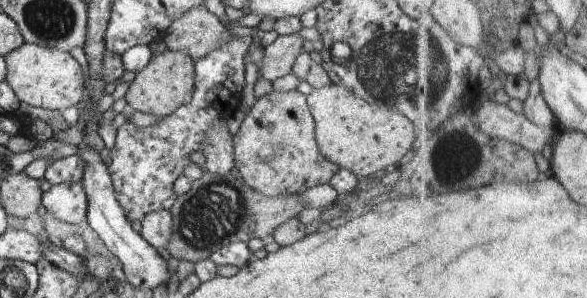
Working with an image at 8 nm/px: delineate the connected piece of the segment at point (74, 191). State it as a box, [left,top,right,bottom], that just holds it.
[41,182,87,224]

